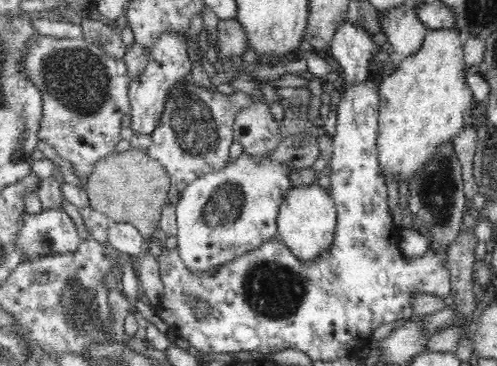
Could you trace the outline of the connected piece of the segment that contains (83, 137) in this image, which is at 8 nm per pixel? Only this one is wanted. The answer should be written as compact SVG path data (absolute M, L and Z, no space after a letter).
M33 35L26 39L26 47L20 51L19 69L34 85L42 96L40 127L38 127L39 145L43 143L54 149L63 160L72 165L72 172L82 180L92 173L96 161L114 152L114 145L120 141L122 115L130 113L128 69L123 59L114 59L102 52L100 48L89 44L83 37L76 39L56 38Z

